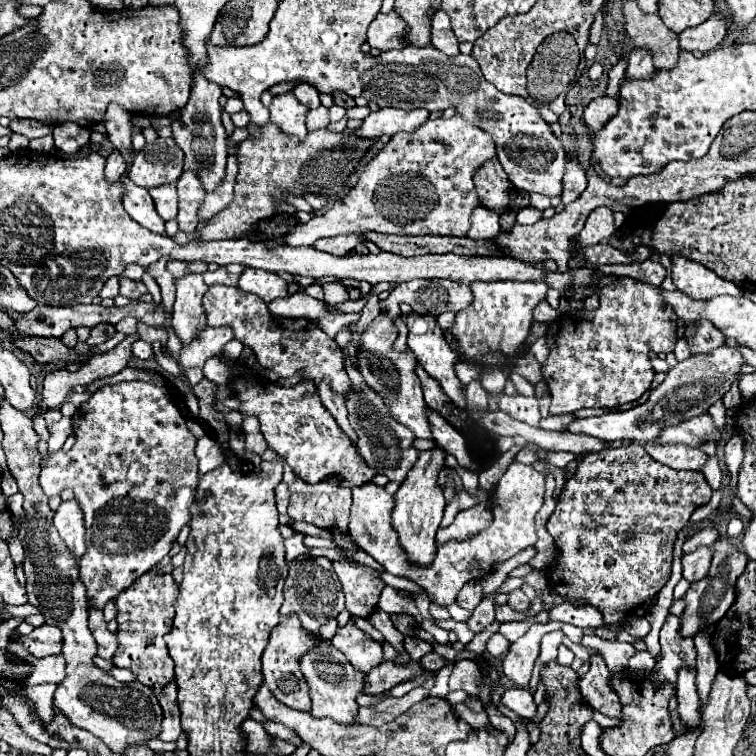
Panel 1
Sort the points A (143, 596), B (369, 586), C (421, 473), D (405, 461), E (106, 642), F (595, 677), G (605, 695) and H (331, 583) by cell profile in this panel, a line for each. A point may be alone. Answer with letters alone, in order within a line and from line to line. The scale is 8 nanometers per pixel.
A
B
C
D
E
F G
H

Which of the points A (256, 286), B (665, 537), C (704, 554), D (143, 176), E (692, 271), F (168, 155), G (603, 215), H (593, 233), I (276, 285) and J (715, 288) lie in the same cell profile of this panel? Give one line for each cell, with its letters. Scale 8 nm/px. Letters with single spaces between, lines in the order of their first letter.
A I
B
C
D F
E J
G H

